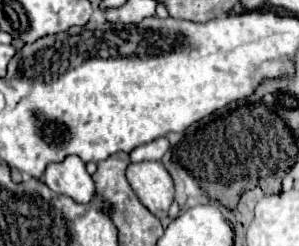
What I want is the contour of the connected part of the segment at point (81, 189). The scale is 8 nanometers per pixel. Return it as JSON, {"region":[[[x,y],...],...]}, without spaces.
{"region":[[[68,156],[62,164],[50,164],[44,174],[44,184],[80,204],[86,204],[94,198],[94,180],[78,156]]]}

